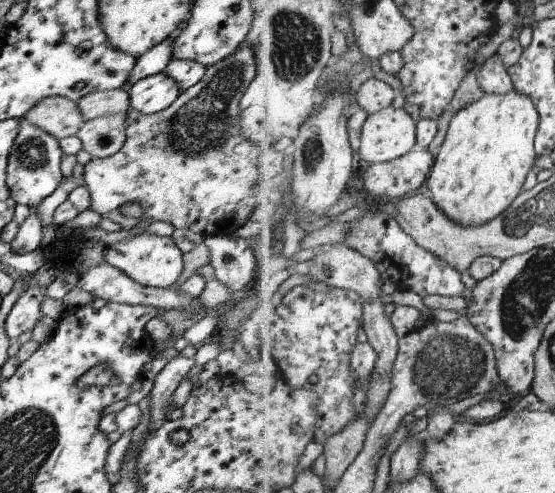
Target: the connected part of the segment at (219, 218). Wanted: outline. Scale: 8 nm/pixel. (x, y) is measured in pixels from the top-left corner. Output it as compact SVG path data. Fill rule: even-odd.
M243 42L229 56L204 68L203 76L193 86L182 90L169 106L159 112L144 115L133 109L125 112L124 141L121 148L108 157L93 158L83 165L83 186L88 190L90 210L129 230L139 220L161 220L173 228L187 228L203 237L209 235L233 236L253 229L259 224L249 210L247 198L256 200L251 192L257 182L256 160L265 153L275 154L279 149L265 147L241 138L238 125L238 102L257 72L252 48ZM127 202L137 202L141 208L138 218L127 217L119 208Z

